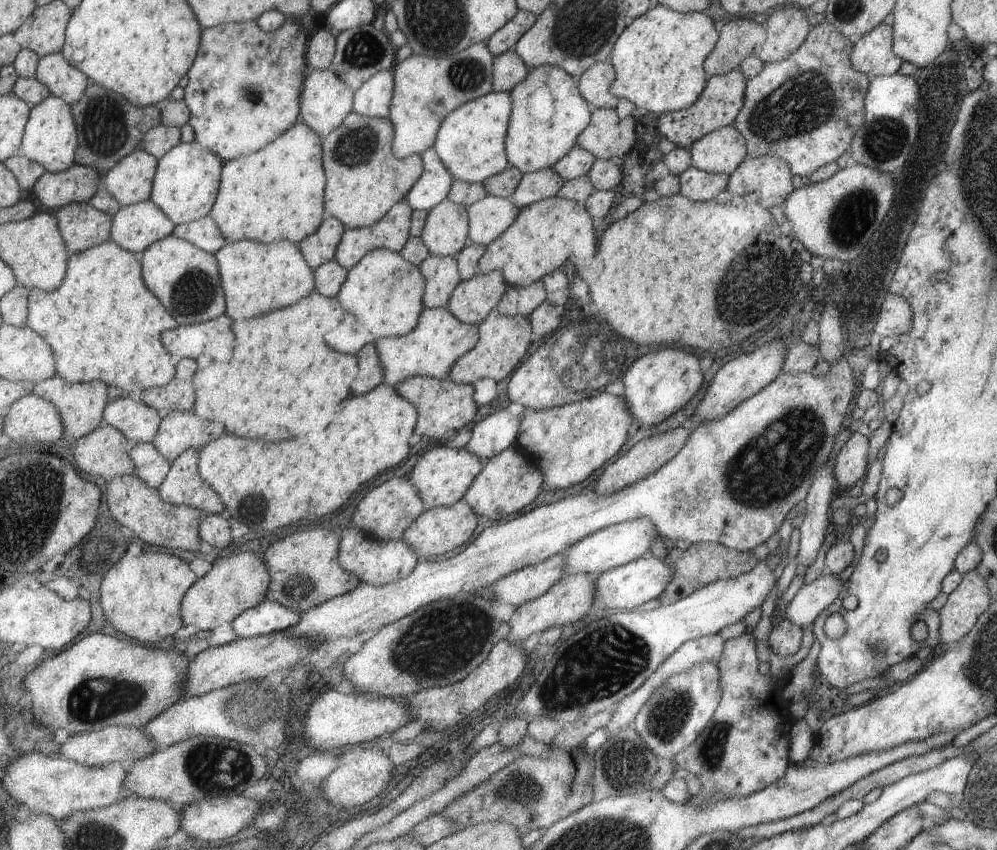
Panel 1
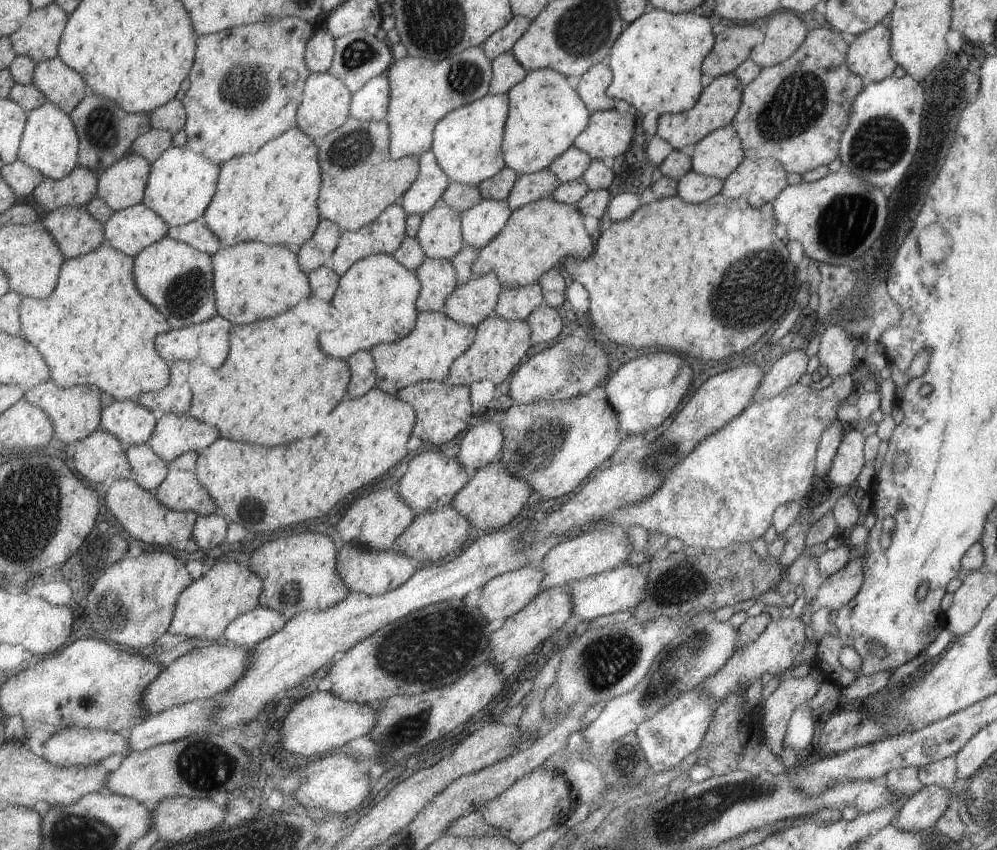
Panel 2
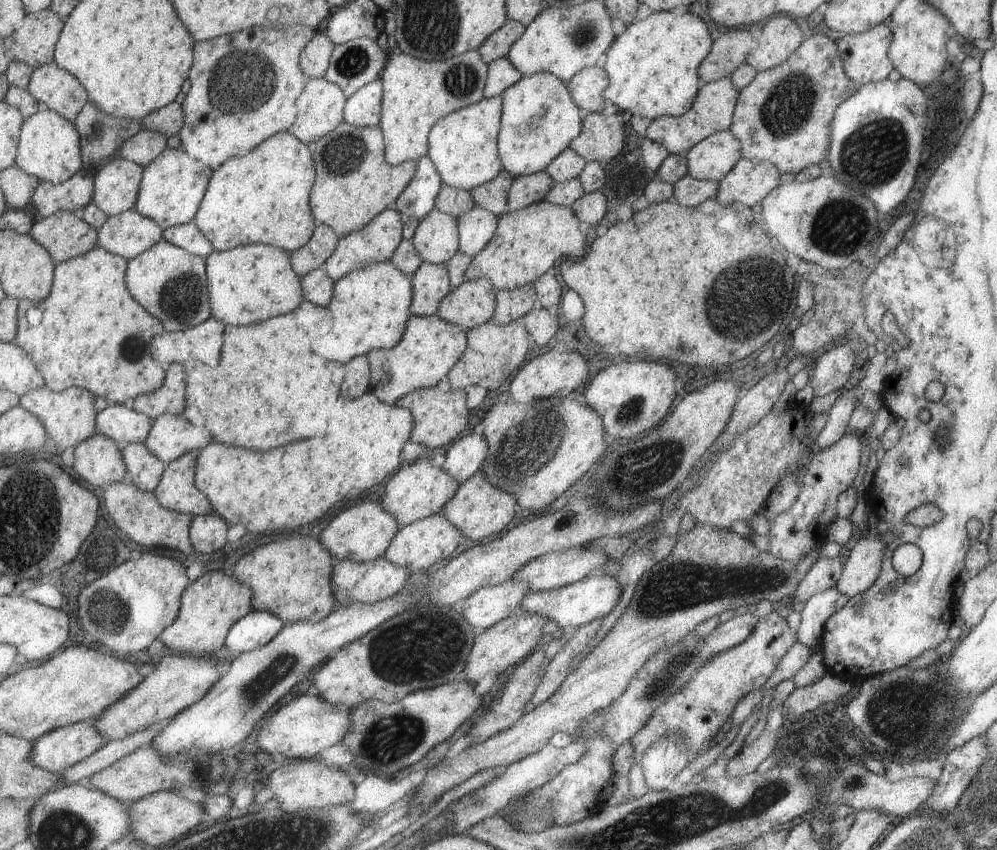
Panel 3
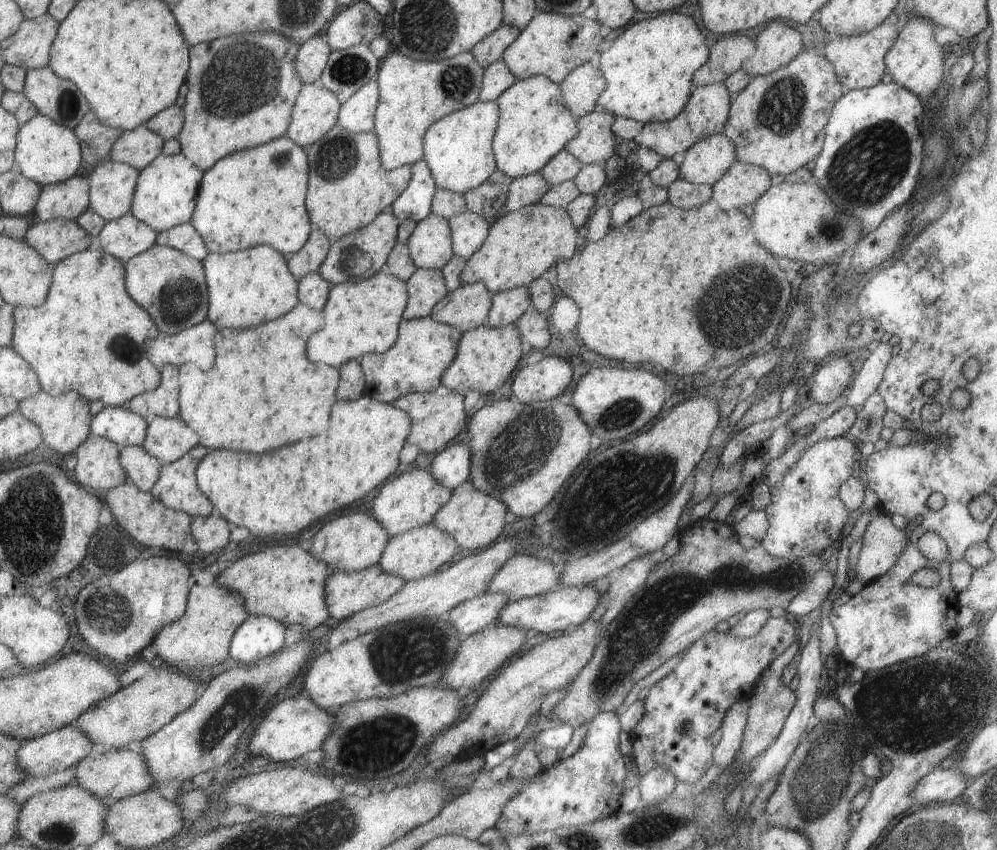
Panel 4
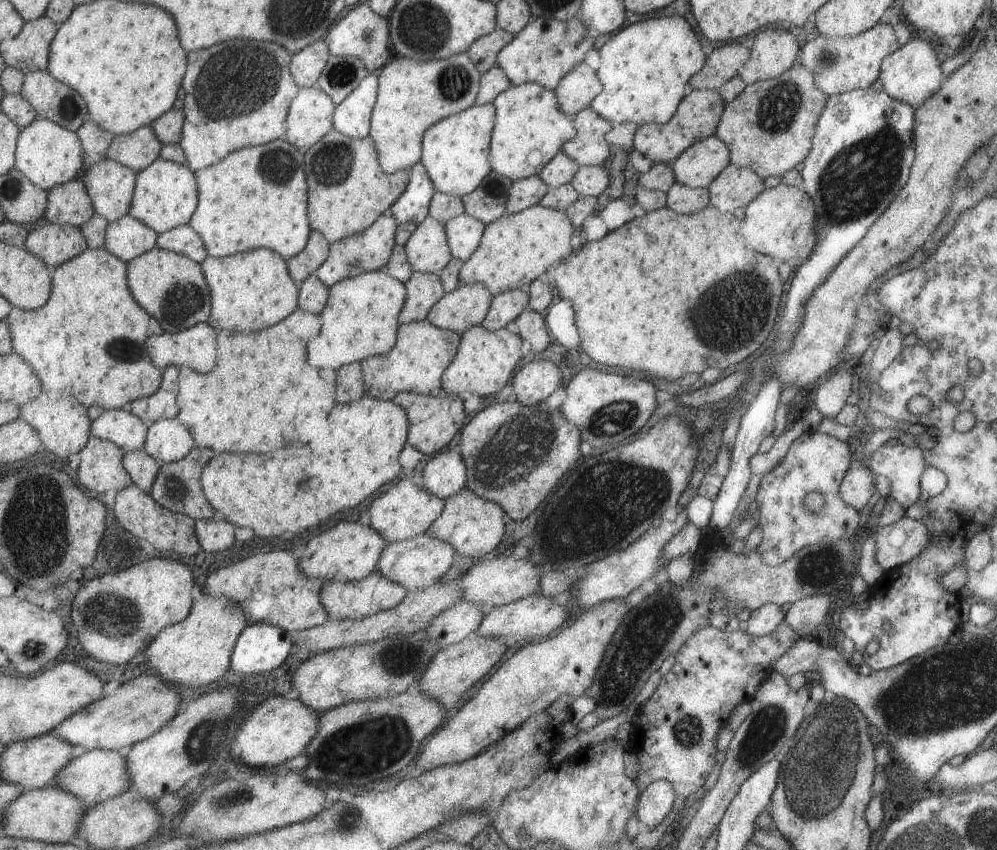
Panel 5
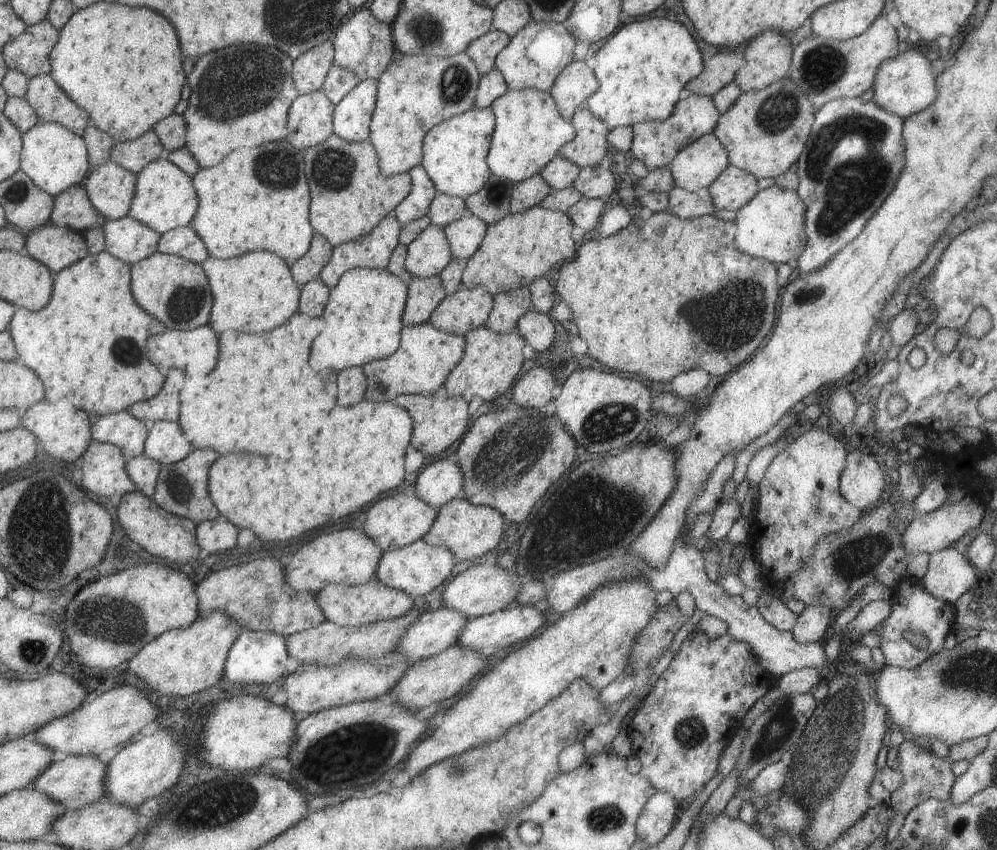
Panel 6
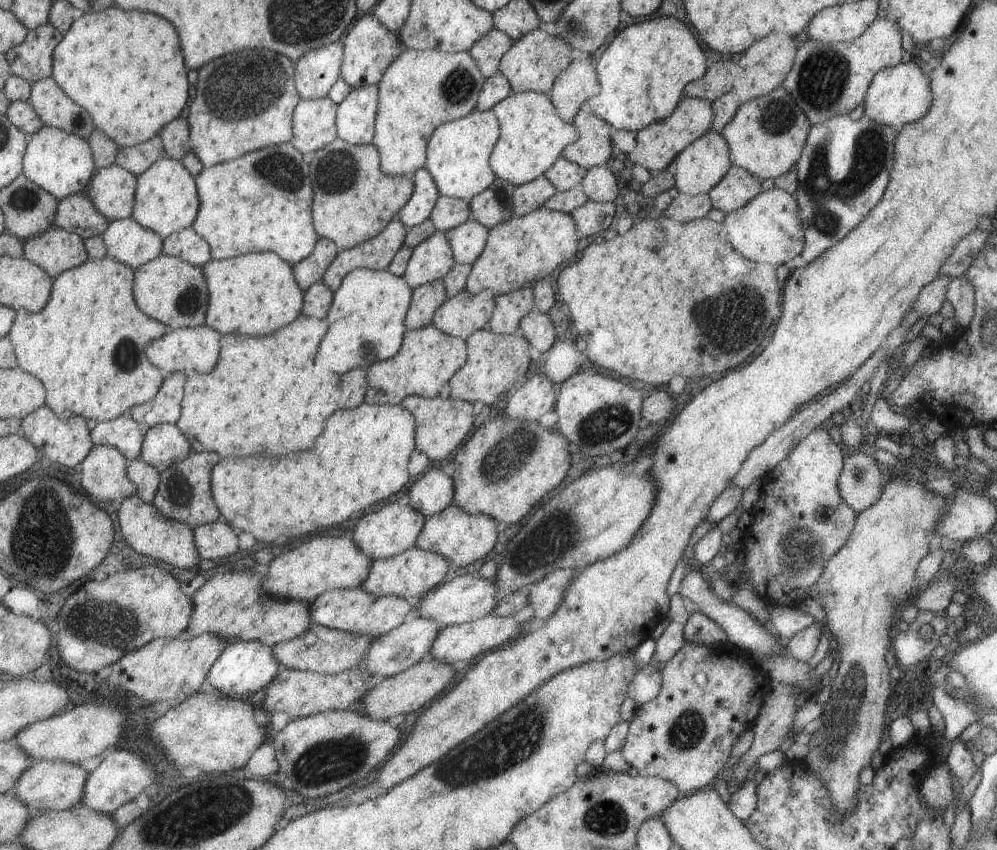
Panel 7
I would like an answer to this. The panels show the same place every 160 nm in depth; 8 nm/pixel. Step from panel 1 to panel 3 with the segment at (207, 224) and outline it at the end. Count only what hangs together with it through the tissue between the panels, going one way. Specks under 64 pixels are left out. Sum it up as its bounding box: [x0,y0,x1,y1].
[161,221,214,258]

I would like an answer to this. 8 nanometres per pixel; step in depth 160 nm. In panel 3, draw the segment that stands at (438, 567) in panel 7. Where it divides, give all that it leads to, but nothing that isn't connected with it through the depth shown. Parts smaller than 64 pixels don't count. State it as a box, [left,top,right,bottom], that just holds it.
[383,514,462,574]

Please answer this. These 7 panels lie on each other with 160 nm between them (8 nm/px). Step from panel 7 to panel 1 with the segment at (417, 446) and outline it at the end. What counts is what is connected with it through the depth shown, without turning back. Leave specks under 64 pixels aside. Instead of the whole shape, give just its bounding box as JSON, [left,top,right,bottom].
[392,375,478,439]

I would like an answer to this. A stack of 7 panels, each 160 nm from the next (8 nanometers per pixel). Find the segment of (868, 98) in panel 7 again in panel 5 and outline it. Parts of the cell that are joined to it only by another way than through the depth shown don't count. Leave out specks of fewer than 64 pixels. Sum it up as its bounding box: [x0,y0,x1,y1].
[878,38,945,109]

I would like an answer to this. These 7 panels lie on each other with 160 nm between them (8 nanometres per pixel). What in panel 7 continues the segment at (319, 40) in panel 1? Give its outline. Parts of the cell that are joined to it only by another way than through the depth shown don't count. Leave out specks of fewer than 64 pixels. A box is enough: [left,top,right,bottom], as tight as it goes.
[294,41,343,100]

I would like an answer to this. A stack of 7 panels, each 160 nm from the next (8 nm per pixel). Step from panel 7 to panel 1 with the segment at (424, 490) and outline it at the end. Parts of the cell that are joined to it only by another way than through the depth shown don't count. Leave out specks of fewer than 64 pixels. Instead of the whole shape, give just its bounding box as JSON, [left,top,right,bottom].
[463,409,520,465]

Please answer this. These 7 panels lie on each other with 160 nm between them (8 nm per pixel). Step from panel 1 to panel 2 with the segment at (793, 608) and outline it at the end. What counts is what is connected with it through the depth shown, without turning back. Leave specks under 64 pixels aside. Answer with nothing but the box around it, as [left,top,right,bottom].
[800,553,864,623]

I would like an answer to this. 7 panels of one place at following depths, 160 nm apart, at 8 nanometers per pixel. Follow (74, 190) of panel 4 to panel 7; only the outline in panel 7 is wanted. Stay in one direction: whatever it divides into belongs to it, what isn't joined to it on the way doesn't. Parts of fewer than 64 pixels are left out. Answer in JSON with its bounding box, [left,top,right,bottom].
[53,191,108,238]

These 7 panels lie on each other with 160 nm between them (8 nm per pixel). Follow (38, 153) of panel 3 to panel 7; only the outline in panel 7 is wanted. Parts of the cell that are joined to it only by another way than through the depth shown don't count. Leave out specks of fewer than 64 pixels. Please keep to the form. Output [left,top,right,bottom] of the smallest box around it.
[22,125,95,201]

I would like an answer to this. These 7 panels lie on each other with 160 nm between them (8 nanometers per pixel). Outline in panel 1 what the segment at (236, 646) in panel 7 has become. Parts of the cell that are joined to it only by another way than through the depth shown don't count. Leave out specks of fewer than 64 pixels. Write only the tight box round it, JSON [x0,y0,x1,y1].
[231,600,299,639]

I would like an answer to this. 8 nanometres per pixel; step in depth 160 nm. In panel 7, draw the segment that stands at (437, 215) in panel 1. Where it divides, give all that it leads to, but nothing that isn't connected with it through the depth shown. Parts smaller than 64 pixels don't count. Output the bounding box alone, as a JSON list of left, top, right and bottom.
[402,231,453,288]

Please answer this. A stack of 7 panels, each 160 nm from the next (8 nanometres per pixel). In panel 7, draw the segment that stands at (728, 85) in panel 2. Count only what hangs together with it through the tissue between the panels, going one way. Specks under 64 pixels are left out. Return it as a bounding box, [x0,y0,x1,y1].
[626,96,713,173]

